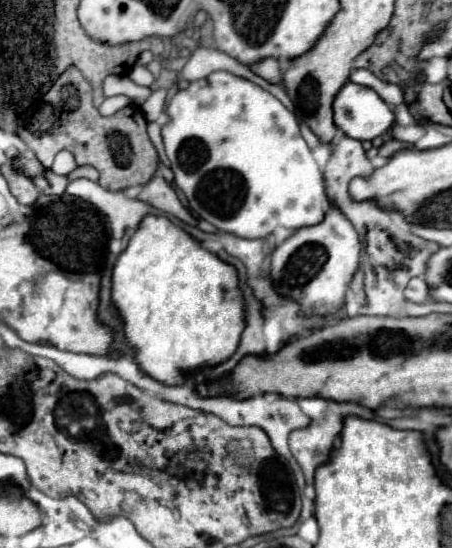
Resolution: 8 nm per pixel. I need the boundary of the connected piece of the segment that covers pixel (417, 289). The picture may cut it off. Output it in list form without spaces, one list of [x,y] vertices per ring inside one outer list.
[[[413,277],[409,285],[405,287],[405,297],[415,303],[425,303],[429,301],[429,289],[425,289],[425,279],[423,277]]]

